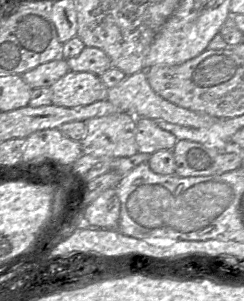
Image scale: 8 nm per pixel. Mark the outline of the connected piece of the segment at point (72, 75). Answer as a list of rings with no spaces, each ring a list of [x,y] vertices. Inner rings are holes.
[[[69,71],[51,87],[52,104],[63,107],[89,105],[107,100],[108,88],[90,72]]]

